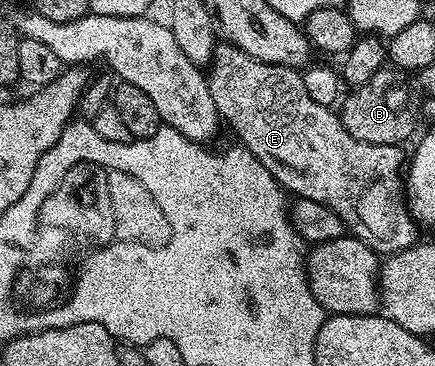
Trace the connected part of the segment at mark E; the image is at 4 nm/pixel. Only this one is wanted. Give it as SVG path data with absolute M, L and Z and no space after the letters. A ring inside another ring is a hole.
M218 44L213 51L207 76L218 118L237 132L236 140L251 151L251 155L255 155L267 171L271 171L282 189L294 198L306 197L330 208L352 236L367 243L367 247L374 249L378 255L392 255L418 244L419 226L407 208L402 150L398 146L357 141L347 127L343 127L340 116L332 108L311 99L302 74L296 68L260 62L237 46Z

